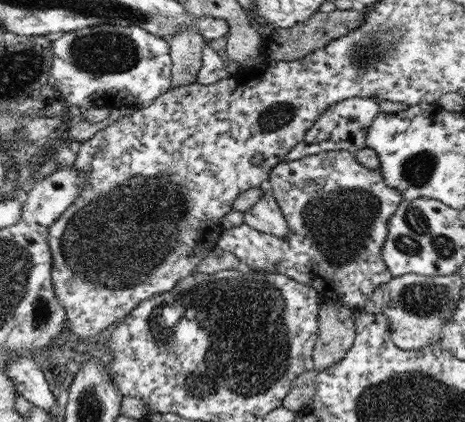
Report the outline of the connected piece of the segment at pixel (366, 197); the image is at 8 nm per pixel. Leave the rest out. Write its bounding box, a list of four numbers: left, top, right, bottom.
[217,150,403,311]

